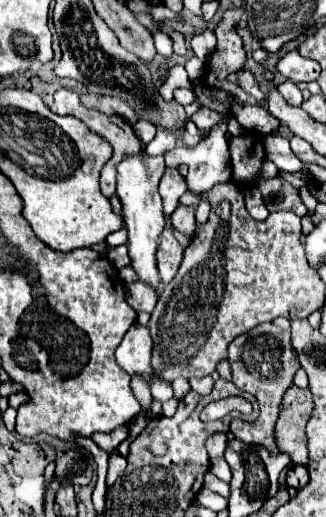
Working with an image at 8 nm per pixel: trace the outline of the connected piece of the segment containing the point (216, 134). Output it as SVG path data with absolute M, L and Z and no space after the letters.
M217 125L203 137L195 147L179 145L173 151L165 153L167 165L185 163L189 173L185 177L187 189L203 195L213 185L225 183L231 179L231 163L227 151L227 127Z

